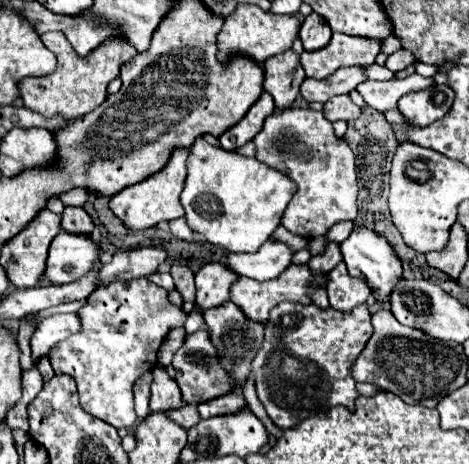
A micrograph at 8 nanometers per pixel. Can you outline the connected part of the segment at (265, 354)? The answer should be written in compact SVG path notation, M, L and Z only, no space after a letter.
M283 302L273 308L267 320L263 348L253 358L257 396L267 416L281 430L289 430L307 416L323 414L339 404L353 410L353 402L359 394L349 368L371 334L371 314L365 304L355 308L355 312L321 310L313 304L303 306L293 302Z

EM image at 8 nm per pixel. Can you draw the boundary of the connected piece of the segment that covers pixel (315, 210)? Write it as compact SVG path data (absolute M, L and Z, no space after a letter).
M301 108L275 110L275 114L265 118L263 128L253 142L257 146L257 160L285 172L299 186L297 196L293 196L281 220L289 232L303 238L317 238L333 224L357 218L355 154L343 138L335 136L333 124L323 116L323 112Z

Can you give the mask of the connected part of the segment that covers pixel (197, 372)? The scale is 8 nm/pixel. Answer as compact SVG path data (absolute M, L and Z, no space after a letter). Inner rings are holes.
M197 330L185 338L183 346L173 356L173 368L177 372L175 382L179 384L185 402L203 402L231 392L231 380L227 380L227 372L219 368L217 352L209 342L209 336L205 330Z

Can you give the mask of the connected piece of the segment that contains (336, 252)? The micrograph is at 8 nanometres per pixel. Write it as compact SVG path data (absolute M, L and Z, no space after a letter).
M329 242L321 254L311 256L311 260L309 260L313 272L329 272L339 262L343 262L343 254L341 254L341 244L337 244L337 242Z

